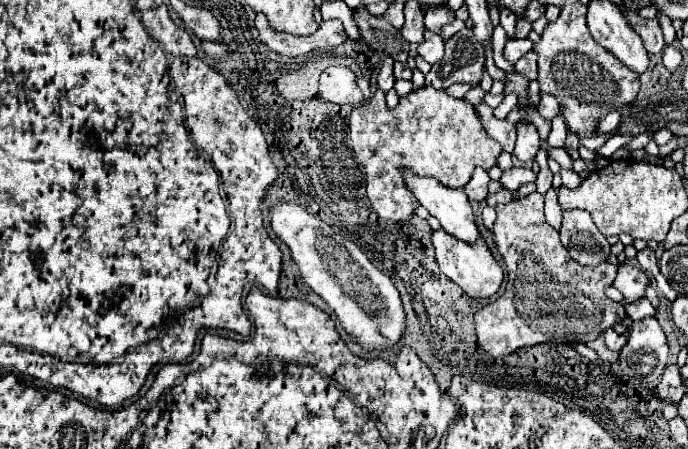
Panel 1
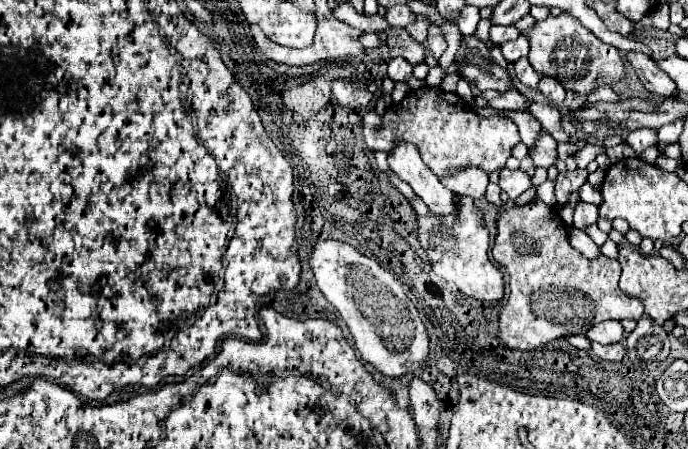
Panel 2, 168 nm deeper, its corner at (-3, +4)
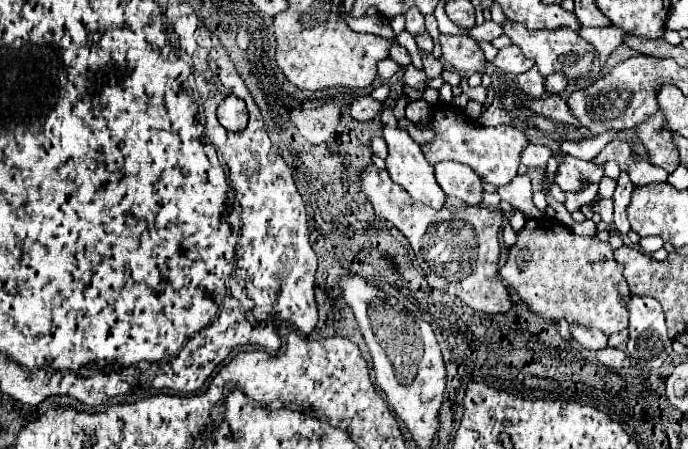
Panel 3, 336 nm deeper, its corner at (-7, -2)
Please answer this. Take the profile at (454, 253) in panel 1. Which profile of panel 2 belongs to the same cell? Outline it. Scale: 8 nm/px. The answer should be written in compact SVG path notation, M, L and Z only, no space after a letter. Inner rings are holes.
M455 197L455 201L455 215L417 215L417 239L425 249L435 275L455 283L467 297L499 301L503 297L503 273L489 261L489 231L485 227L483 213L475 207L471 197Z

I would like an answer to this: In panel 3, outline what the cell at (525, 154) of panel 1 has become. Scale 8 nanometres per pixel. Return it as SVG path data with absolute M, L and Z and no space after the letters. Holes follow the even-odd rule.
M563 153L563 161L559 163L555 173L555 183L563 191L579 191L583 177L589 183L599 183L599 179L603 177L603 167L595 165L593 161L583 161L569 153Z

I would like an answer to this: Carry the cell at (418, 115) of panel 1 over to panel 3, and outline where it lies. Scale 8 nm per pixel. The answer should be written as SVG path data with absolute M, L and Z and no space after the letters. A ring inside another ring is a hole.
M451 105L437 107L433 117L427 123L417 123L415 127L421 131L435 133L435 137L429 143L421 145L421 151L431 165L437 165L441 161L459 161L459 163L469 165L487 183L493 183L497 187L505 185L507 181L511 181L517 175L521 151L529 143L527 137L511 125L499 125L499 127L475 125L463 111L459 111Z

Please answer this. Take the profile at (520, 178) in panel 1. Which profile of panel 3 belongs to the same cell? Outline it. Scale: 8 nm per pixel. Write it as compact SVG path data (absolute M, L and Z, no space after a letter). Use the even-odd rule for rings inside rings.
M517 175L511 183L499 187L501 193L501 199L503 201L509 201L515 209L519 209L523 215L527 217L541 217L543 211L539 211L535 205L533 205L533 199L531 199L531 181L527 175Z

